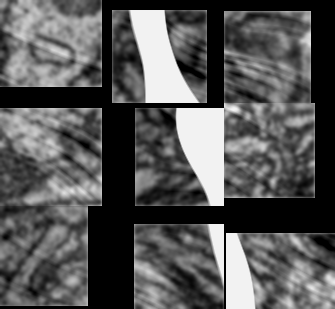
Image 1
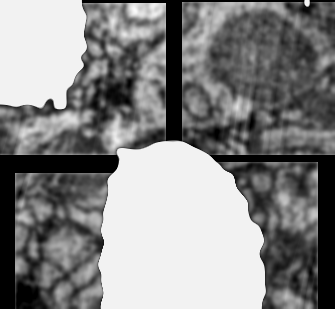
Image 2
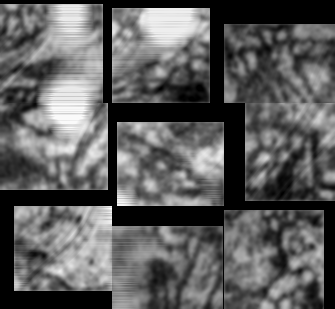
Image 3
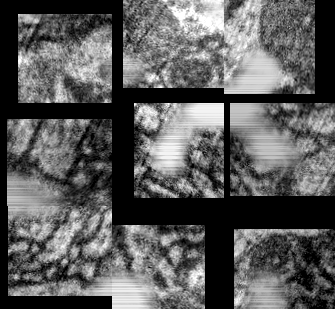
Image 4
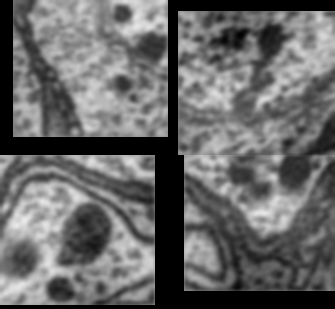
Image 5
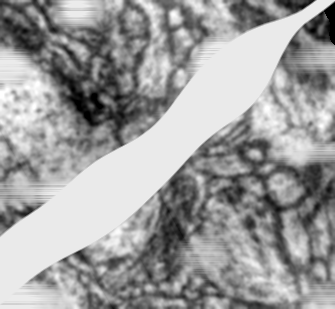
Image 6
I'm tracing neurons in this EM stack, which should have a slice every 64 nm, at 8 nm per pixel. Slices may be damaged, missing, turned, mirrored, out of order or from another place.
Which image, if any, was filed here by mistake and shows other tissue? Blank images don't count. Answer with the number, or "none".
5

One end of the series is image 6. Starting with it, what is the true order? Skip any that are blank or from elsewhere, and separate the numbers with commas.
6, 3, 1, 2, 4

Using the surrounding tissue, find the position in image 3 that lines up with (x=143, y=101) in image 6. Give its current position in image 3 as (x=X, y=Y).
(x=21, y=25)

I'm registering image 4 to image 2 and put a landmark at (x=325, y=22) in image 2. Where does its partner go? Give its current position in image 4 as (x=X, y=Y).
(x=188, y=4)

